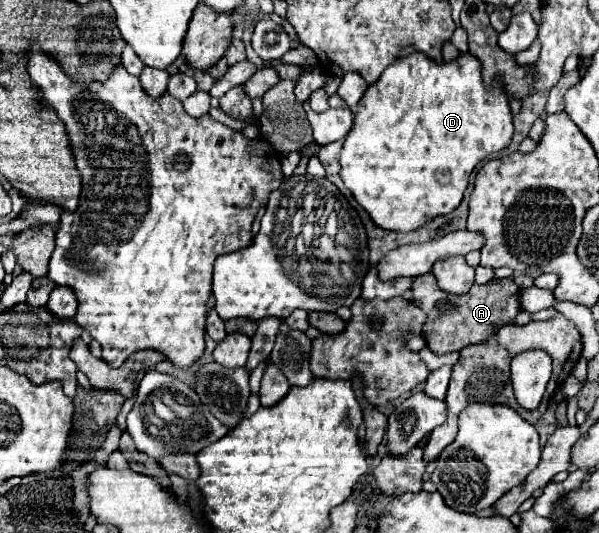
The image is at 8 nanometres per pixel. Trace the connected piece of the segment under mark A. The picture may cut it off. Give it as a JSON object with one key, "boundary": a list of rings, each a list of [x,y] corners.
{"boundary":[[[432,273],[414,277],[410,287],[412,301],[426,313],[426,323],[422,327],[426,345],[432,353],[444,355],[450,351],[462,351],[466,345],[482,343],[486,337],[494,335],[496,329],[514,321],[520,313],[520,289],[512,279],[490,281],[486,285],[472,285],[470,293],[462,297],[450,297],[442,293],[434,281]]]}

